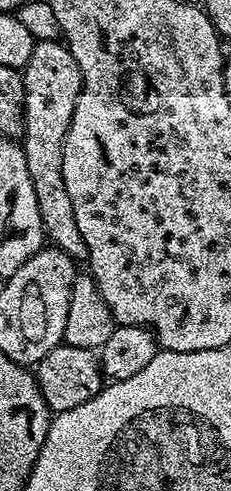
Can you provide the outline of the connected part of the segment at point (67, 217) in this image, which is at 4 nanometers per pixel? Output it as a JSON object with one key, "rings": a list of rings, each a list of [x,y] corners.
{"rings":[[[34,41],[31,60],[27,60],[21,79],[25,93],[25,128],[19,145],[27,160],[31,188],[35,188],[45,237],[74,263],[88,263],[87,244],[83,244],[79,224],[75,224],[75,208],[71,208],[71,196],[67,196],[67,184],[63,184],[63,144],[81,91],[79,64],[64,41]]]}

